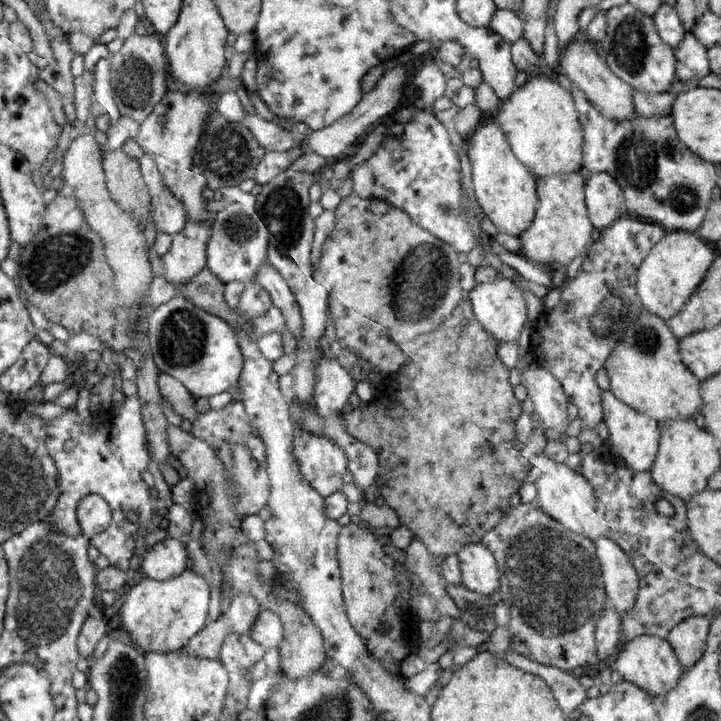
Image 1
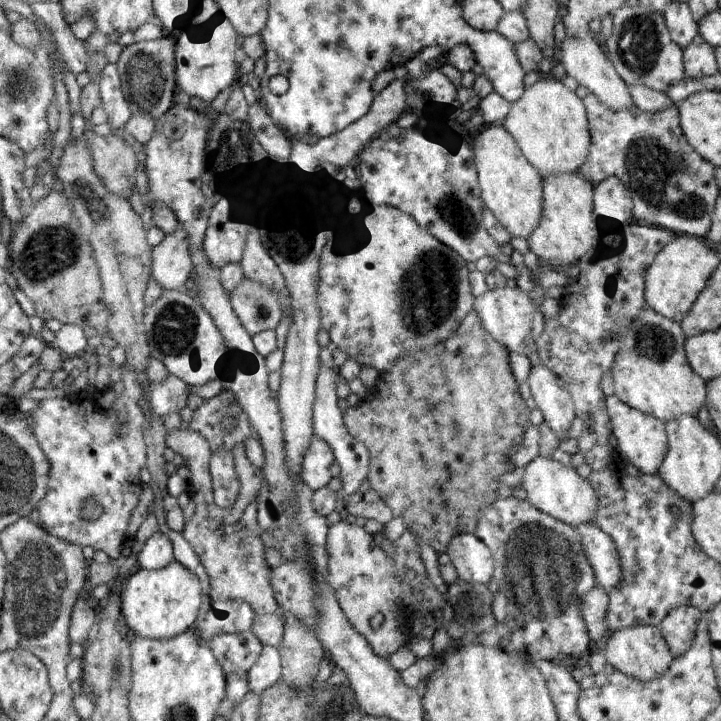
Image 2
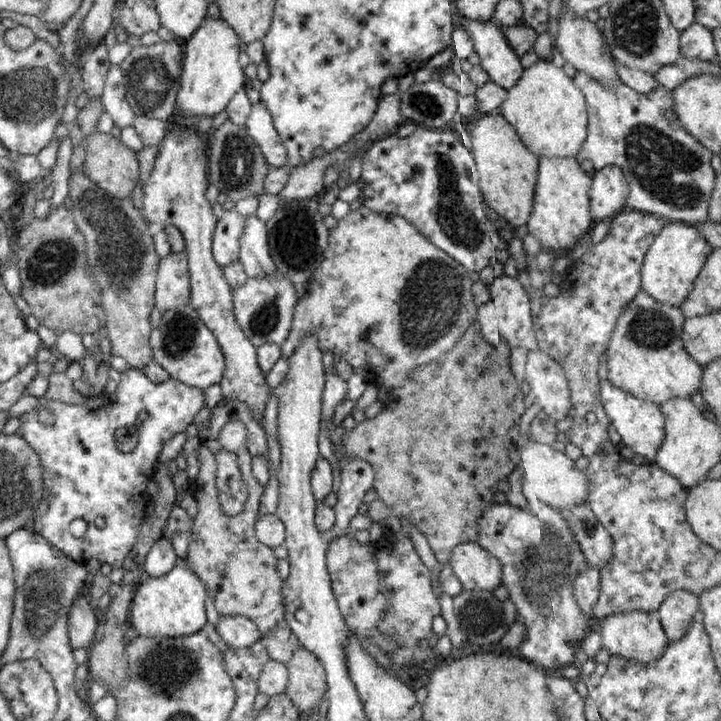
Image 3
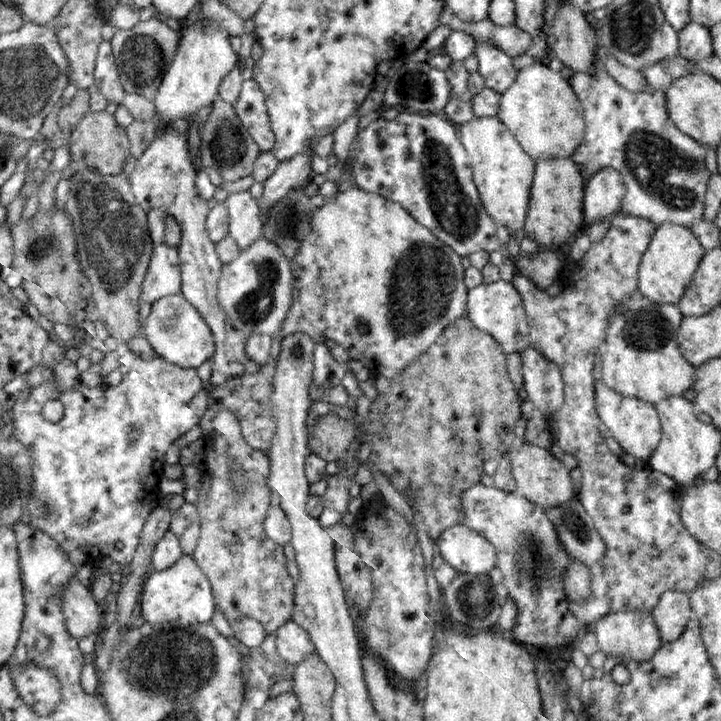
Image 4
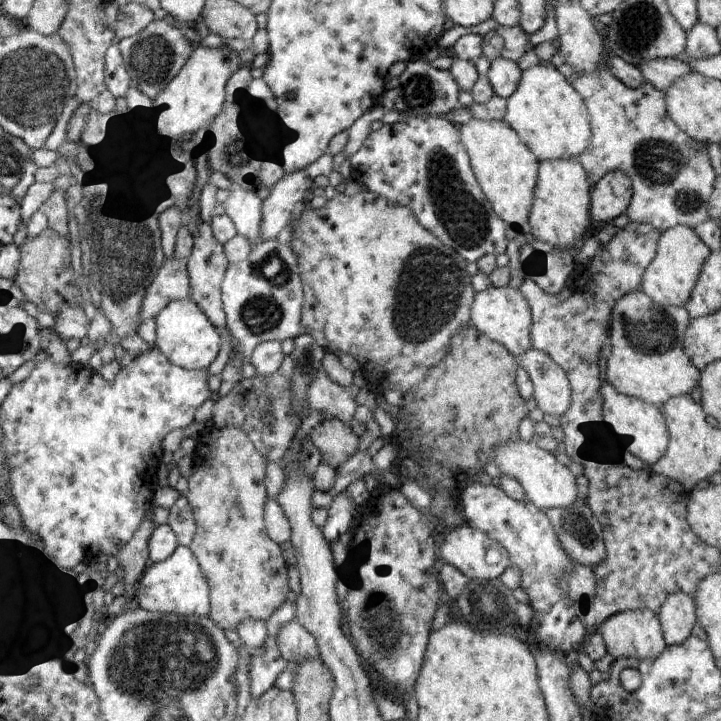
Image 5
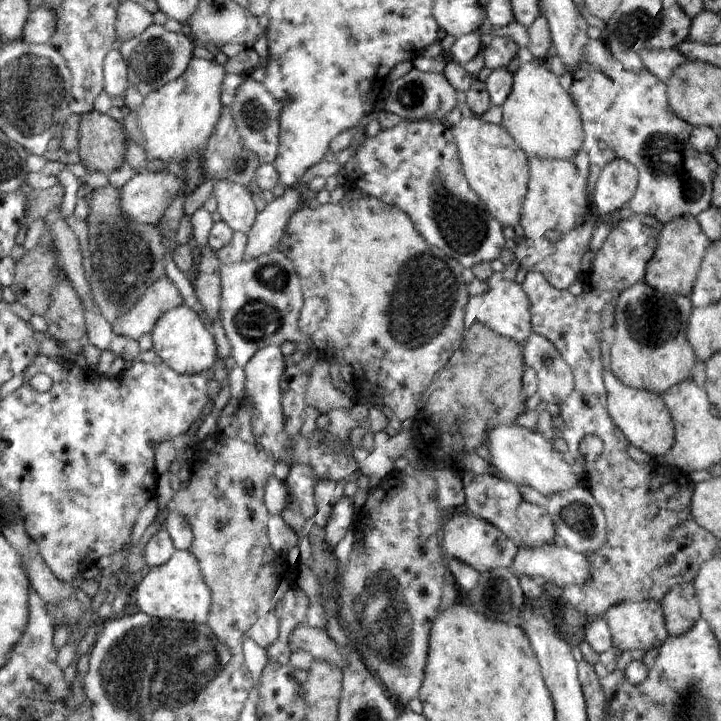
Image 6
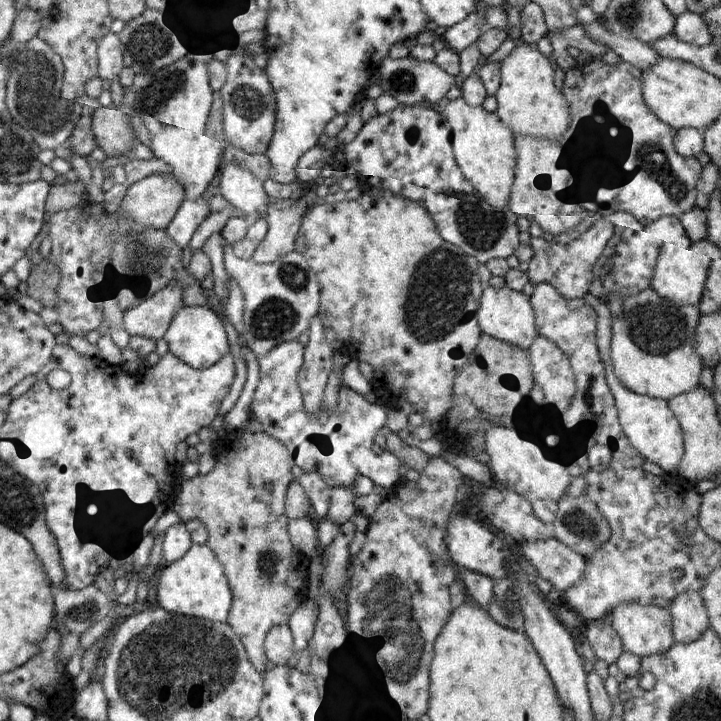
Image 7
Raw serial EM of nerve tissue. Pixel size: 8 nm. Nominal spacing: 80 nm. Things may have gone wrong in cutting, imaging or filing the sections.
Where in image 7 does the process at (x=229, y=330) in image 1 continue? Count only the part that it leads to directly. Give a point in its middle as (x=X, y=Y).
(x=197, y=335)

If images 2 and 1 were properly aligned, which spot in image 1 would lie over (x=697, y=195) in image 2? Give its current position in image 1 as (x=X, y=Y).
(x=689, y=188)

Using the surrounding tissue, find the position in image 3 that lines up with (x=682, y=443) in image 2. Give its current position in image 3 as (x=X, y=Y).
(x=679, y=433)

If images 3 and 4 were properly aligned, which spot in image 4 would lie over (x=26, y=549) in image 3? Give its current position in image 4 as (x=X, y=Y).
(x=30, y=545)

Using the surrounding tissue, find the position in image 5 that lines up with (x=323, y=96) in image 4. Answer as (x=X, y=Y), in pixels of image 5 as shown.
(x=330, y=102)

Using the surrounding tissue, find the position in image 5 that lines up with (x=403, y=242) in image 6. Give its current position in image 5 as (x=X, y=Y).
(x=407, y=235)

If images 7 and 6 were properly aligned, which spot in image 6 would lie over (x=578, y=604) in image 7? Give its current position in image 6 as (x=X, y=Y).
(x=570, y=593)

